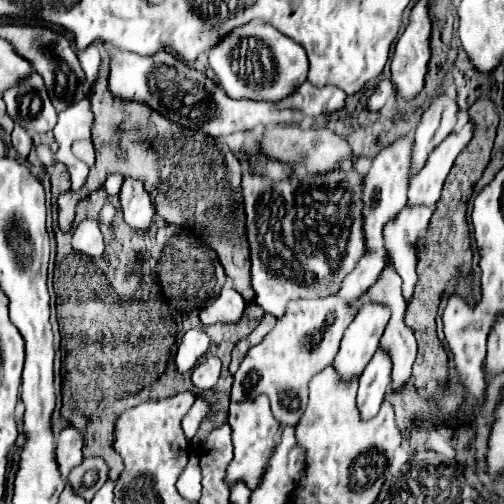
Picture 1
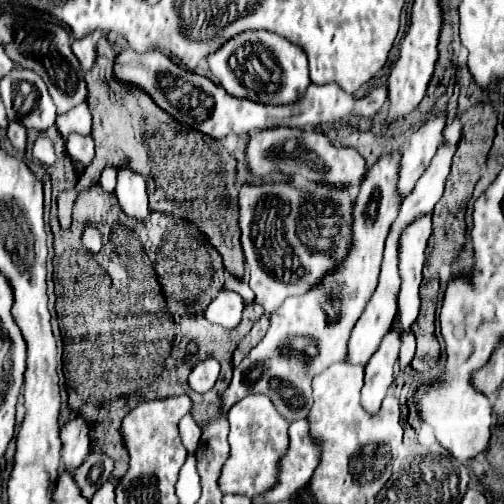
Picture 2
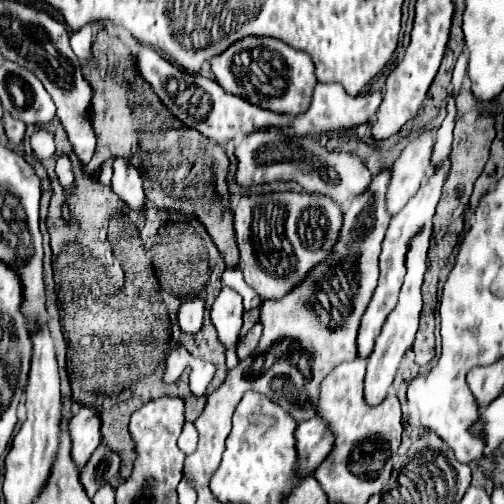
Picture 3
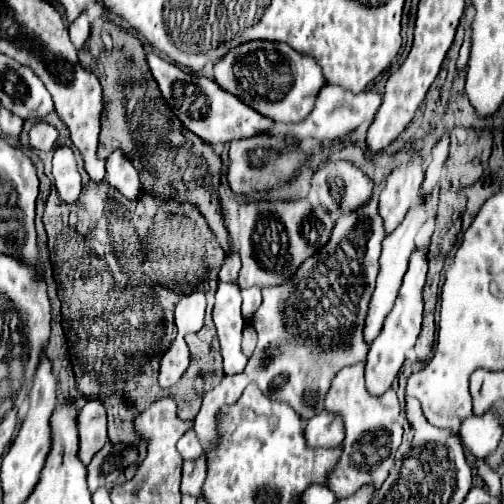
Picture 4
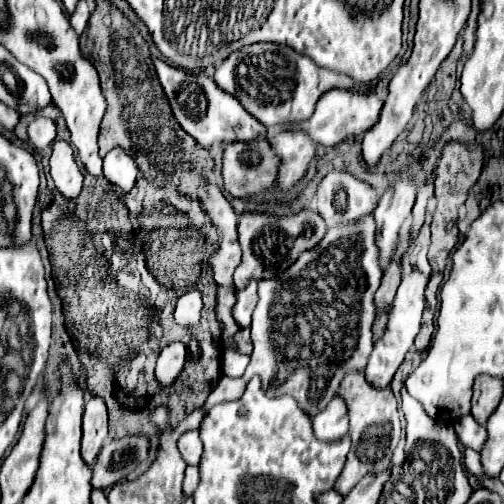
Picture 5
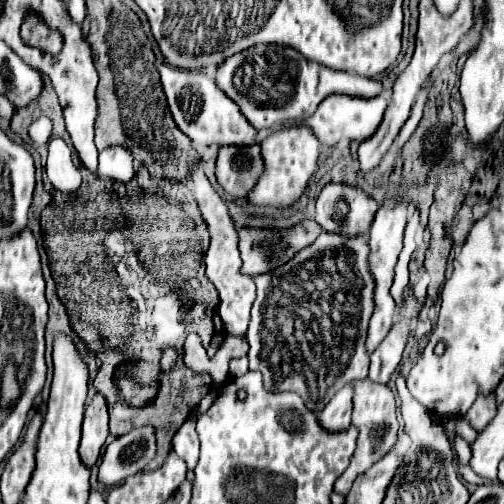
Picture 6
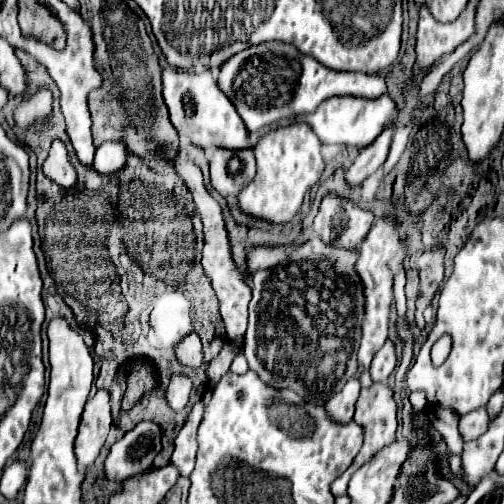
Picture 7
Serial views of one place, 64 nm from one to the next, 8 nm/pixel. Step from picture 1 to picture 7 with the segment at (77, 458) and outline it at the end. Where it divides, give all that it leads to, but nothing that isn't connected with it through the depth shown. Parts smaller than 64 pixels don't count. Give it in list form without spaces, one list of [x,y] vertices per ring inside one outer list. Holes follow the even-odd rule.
[[[98,390],[94,398],[86,402],[80,430],[76,436],[76,456],[80,468],[88,468],[98,458],[106,436],[112,426],[112,414],[110,414],[110,394],[106,390]]]

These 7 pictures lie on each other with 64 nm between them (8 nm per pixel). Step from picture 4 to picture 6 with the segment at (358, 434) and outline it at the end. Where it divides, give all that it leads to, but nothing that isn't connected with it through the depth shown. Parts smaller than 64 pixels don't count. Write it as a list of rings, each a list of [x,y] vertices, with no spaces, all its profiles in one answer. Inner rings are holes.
[[[354,380],[352,382],[354,388],[354,408],[352,408],[352,424],[358,428],[358,440],[356,440],[356,450],[352,454],[350,466],[344,470],[344,474],[336,480],[334,484],[334,492],[346,496],[352,488],[352,482],[364,474],[376,460],[380,460],[382,456],[386,456],[388,450],[392,450],[392,446],[396,444],[398,438],[398,420],[396,420],[396,400],[394,394],[388,386],[376,384],[372,380]]]

